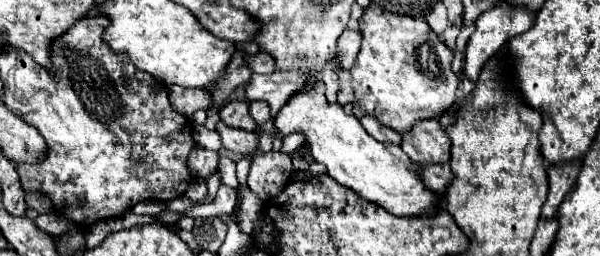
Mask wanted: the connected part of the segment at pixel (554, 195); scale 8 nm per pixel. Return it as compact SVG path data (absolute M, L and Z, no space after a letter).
M574 160L574 164L564 164L562 168L548 168L550 192L548 192L548 200L542 208L544 218L548 218L548 216L552 218L556 214L556 210L562 204L568 190L576 184L576 176L580 172L580 166L582 166L582 160Z

